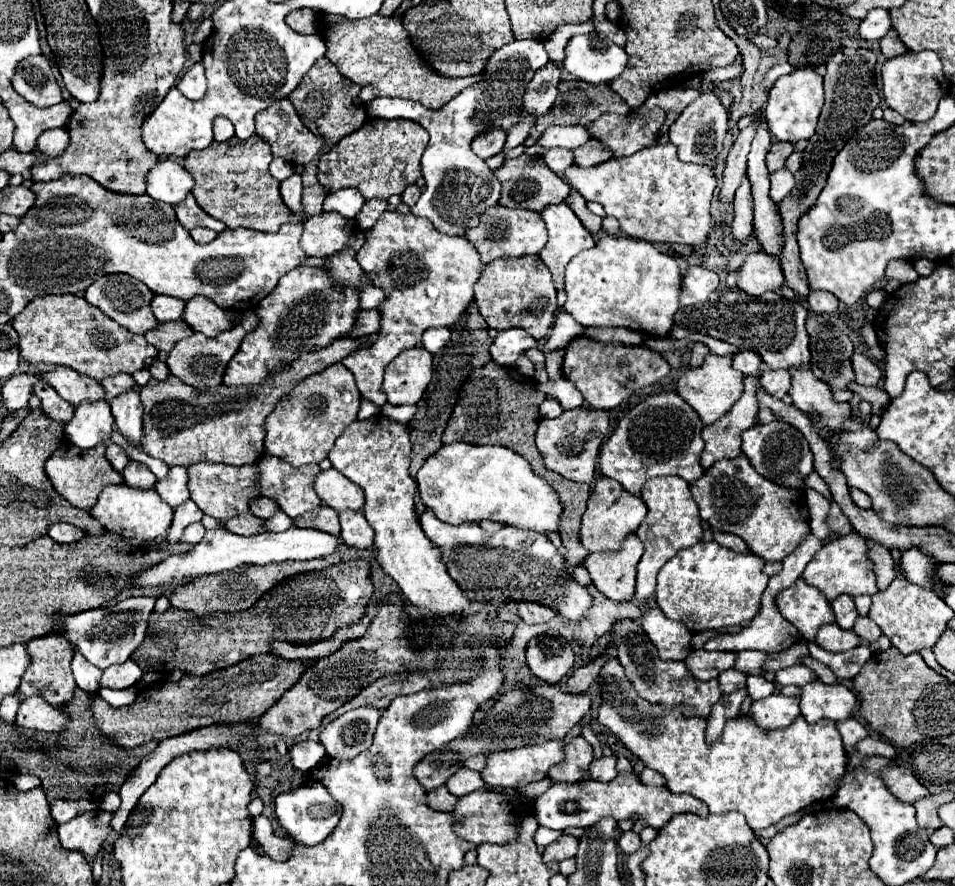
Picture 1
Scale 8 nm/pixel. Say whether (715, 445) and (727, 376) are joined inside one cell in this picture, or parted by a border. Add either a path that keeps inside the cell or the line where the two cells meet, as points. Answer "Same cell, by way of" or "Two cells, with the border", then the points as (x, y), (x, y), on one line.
Two cells, with the border (705, 425), (714, 424), (716, 420), (730, 413), (734, 404), (742, 397), (745, 377)

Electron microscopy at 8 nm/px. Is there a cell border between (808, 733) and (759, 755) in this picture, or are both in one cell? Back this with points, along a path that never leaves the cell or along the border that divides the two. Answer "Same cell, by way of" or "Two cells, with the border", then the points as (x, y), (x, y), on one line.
Same cell, by way of (771, 746)

